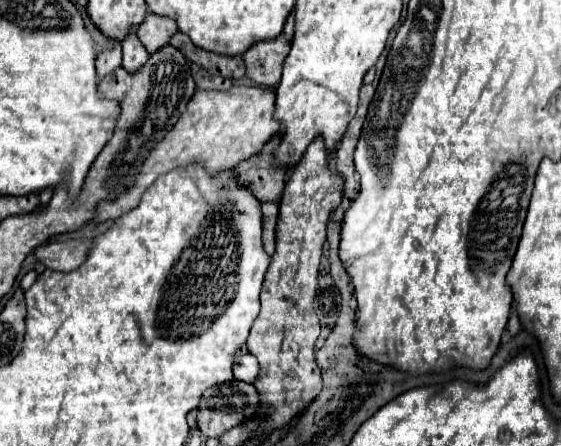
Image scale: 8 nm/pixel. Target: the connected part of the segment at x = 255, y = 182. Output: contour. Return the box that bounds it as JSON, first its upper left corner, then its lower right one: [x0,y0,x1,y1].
[233,135,287,203]

